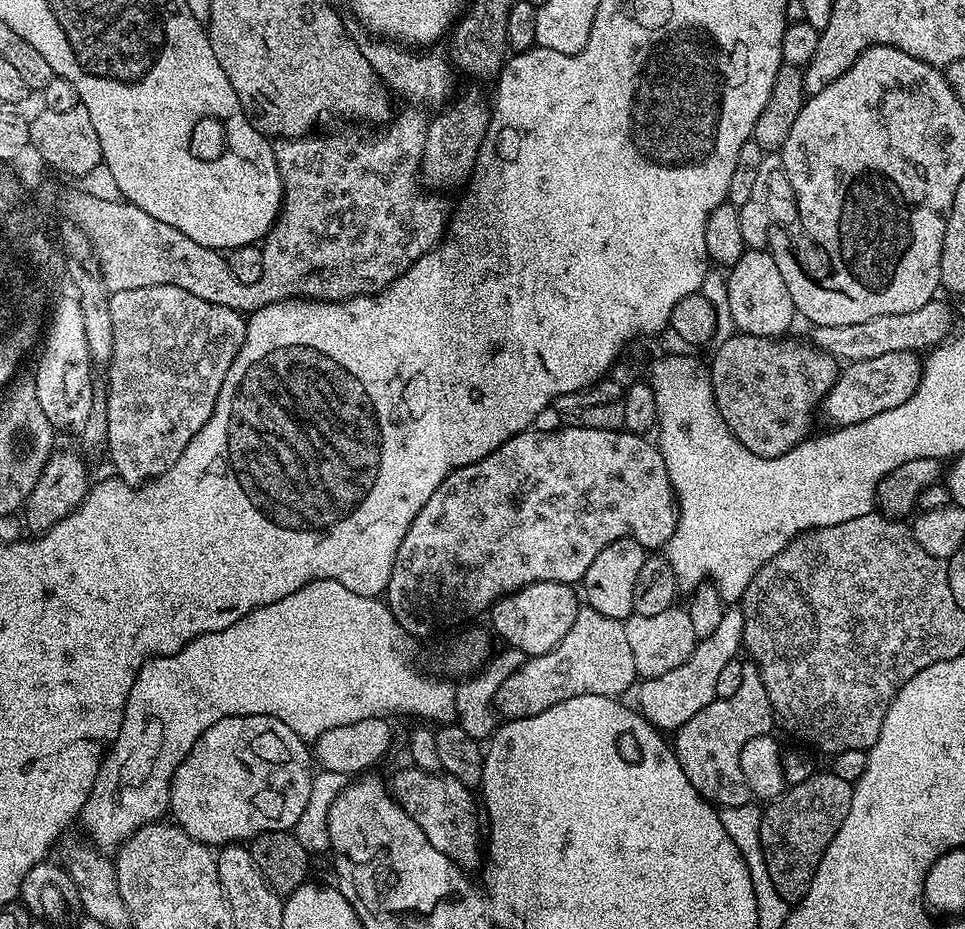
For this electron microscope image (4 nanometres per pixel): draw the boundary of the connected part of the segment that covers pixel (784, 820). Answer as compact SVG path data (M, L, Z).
M830 770L813 771L810 778L785 787L775 800L761 811L762 854L766 858L766 870L770 870L770 882L774 882L774 890L782 894L789 906L795 906L802 898L806 898L806 890L810 890L810 882L814 882L814 874L818 870L818 862L822 862L822 854L826 854L826 846L834 842L834 834L838 834L838 826L846 822L846 814L850 814L850 802L854 785L838 778Z

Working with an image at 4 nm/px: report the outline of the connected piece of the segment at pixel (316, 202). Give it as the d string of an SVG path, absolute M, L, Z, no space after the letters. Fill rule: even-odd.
M404 106L404 109L397 116L395 113L391 117L390 123L387 125L387 127L389 126L388 132L380 132L377 136L316 136L317 134L309 134L307 136L286 138L285 140L277 139L273 143L272 149L274 150L276 165L280 168L284 195L288 197L288 208L292 208L292 232L288 232L288 236L264 237L262 241L264 250L262 254L262 278L258 278L258 282L250 282L249 284L238 282L238 278L234 278L234 274L230 274L227 259L217 249L202 246L198 242L194 242L194 238L186 238L186 234L182 234L182 230L174 230L174 226L166 226L166 222L158 222L158 218L150 218L150 214L146 214L146 210L129 204L123 199L106 202L102 198L79 194L80 196L74 197L68 204L69 210L72 211L70 220L79 231L81 228L92 239L92 248L96 251L97 258L100 259L98 271L109 293L118 290L139 290L142 286L178 286L182 290L190 290L190 294L196 295L197 298L206 298L206 302L226 306L230 310L241 314L251 314L260 308L265 308L271 304L279 304L282 300L291 300L293 298L349 300L355 296L374 296L382 289L393 284L409 266L414 262L418 262L418 258L422 258L422 254L426 254L430 249L436 247L443 240L446 231L446 212L444 216L444 204L436 197L439 195L428 190L420 192L420 188L422 189L421 181L418 179L420 176L420 159L424 156L429 122L429 117L427 115L423 116L420 112L423 111L419 107ZM308 232L312 232L312 236L316 236L316 240L308 240Z

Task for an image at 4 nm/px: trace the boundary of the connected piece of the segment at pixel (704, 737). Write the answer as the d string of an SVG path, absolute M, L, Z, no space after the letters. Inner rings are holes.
M748 662L743 669L742 686L733 697L715 699L710 706L698 710L690 722L675 729L674 751L686 778L701 796L713 806L742 806L753 799L750 786L742 774L742 750L752 738L773 731L772 703L756 665Z

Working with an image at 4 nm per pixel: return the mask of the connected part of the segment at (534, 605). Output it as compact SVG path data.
M534 582L518 589L517 592L501 596L492 605L492 628L505 640L507 647L516 648L528 658L541 656L554 650L554 646L558 646L562 638L566 638L570 626L574 626L574 618L581 606L581 597L573 585Z

